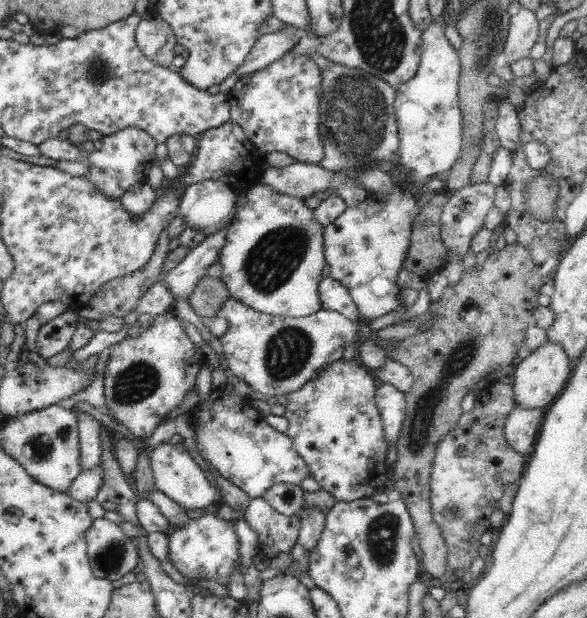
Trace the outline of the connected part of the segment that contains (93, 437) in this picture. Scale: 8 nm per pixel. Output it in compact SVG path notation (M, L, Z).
M80 412L77 427L81 472L91 471L101 464L102 449L99 432L102 426L94 417Z

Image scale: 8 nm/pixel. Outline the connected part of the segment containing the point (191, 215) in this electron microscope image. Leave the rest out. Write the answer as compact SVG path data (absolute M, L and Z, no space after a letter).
M213 180L188 185L180 200L180 216L188 229L203 232L206 236L225 230L233 221L237 211L238 193L226 183Z

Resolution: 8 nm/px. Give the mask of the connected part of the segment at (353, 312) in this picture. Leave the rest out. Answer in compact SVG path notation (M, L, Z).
M331 276L323 278L318 292L322 309L339 312L353 323L361 321L358 307L340 281L334 280Z

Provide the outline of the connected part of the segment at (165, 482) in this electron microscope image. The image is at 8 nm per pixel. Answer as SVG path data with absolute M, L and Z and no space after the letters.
M162 443L150 454L153 479L156 490L163 492L170 500L186 510L204 510L215 503L216 489L210 485L206 474L194 461L182 443L176 445Z

